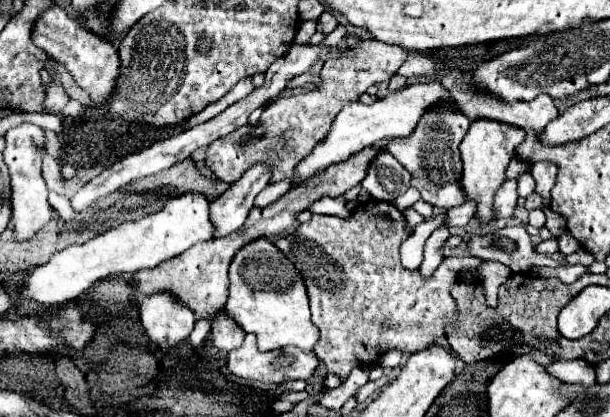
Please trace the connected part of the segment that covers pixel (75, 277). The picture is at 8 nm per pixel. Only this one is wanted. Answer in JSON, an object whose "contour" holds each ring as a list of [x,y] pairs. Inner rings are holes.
{"contour":[[[186,192],[168,200],[168,204],[156,214],[148,214],[134,222],[124,222],[84,244],[74,244],[56,252],[46,264],[34,268],[24,280],[22,298],[36,300],[40,304],[60,304],[78,298],[96,280],[118,274],[136,274],[138,270],[154,268],[160,262],[182,254],[196,242],[212,238],[214,224],[210,222],[210,200],[200,192]]]}

